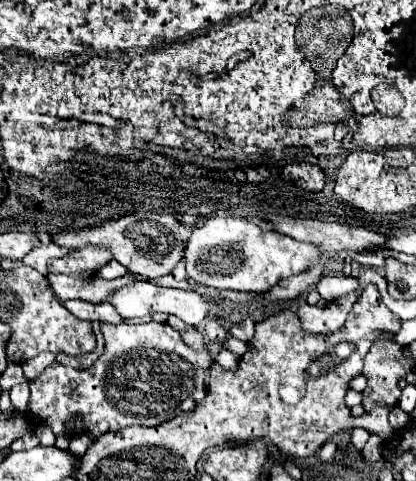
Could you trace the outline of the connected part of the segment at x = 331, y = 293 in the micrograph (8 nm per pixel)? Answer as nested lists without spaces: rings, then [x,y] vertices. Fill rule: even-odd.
[[[322,277],[316,289],[324,301],[336,301],[344,297],[348,291],[358,289],[358,281],[356,277]]]

